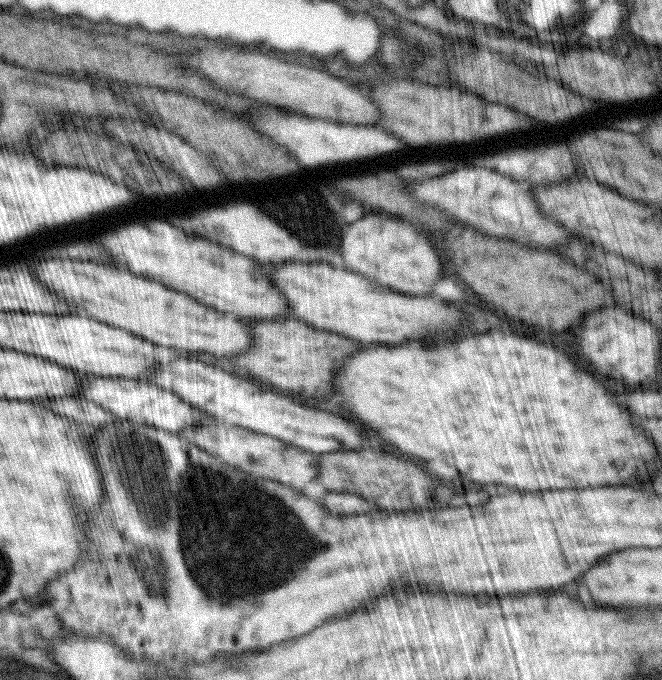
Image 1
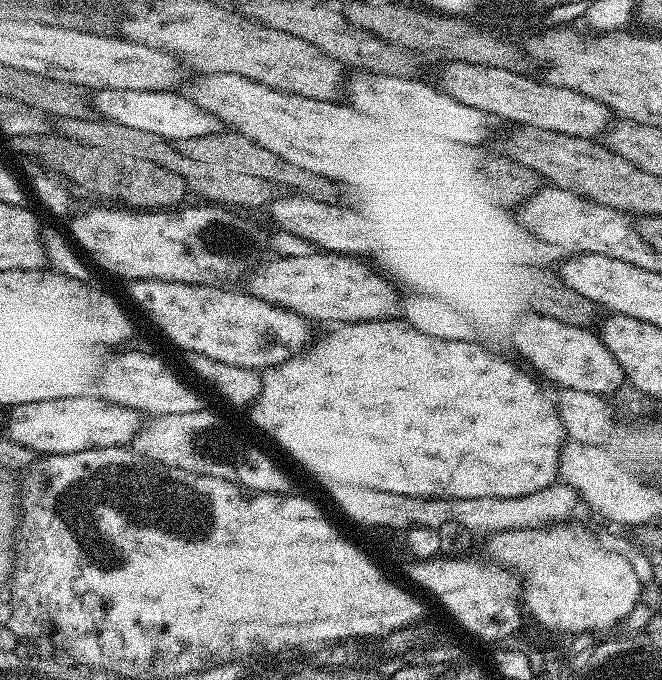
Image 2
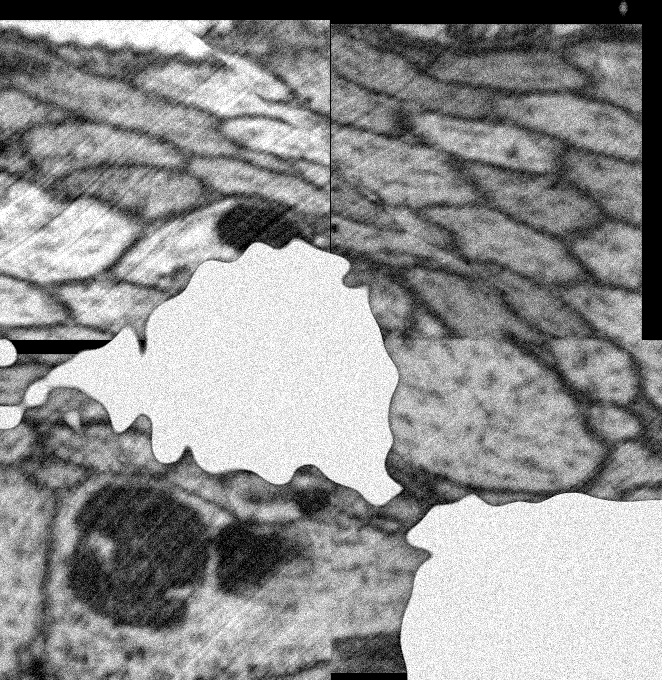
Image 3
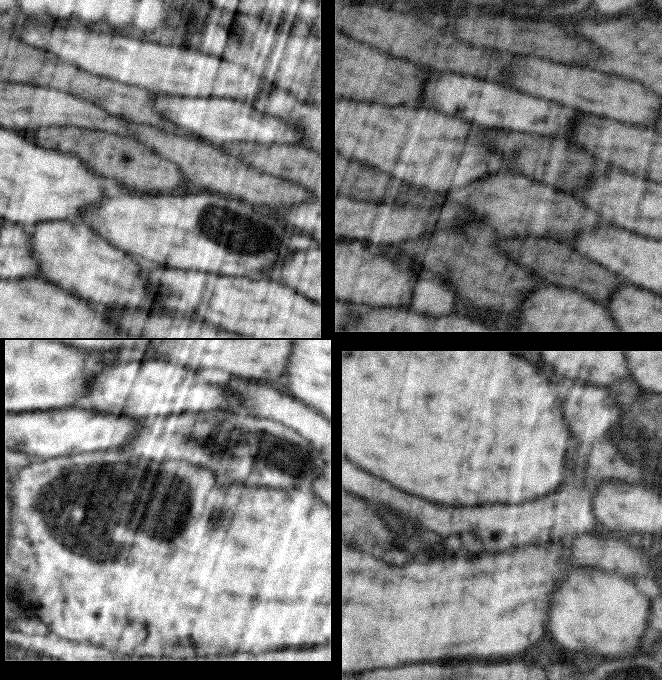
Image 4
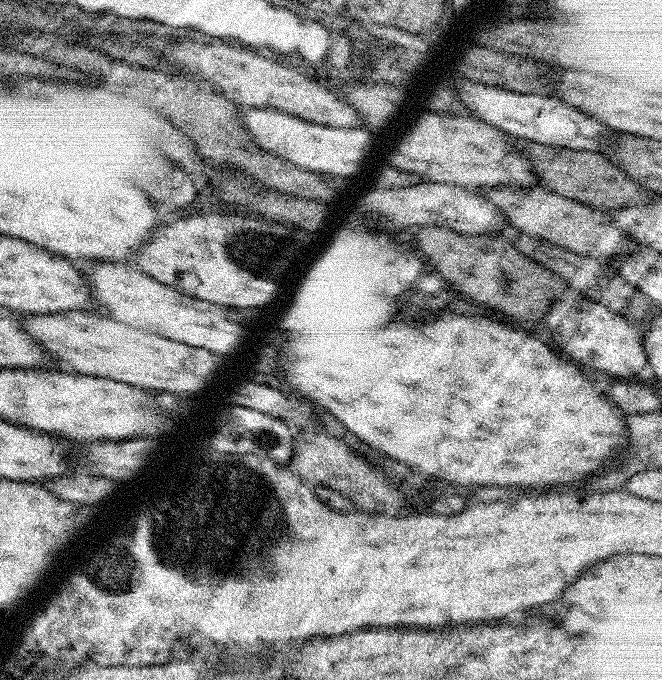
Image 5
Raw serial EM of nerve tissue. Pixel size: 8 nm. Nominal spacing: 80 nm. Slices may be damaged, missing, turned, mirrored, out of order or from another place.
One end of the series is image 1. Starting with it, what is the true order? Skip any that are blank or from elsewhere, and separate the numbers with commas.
1, 5, 3, 4, 2

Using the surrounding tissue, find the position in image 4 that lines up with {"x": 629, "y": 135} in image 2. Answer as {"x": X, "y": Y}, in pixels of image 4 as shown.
{"x": 653, "y": 115}

